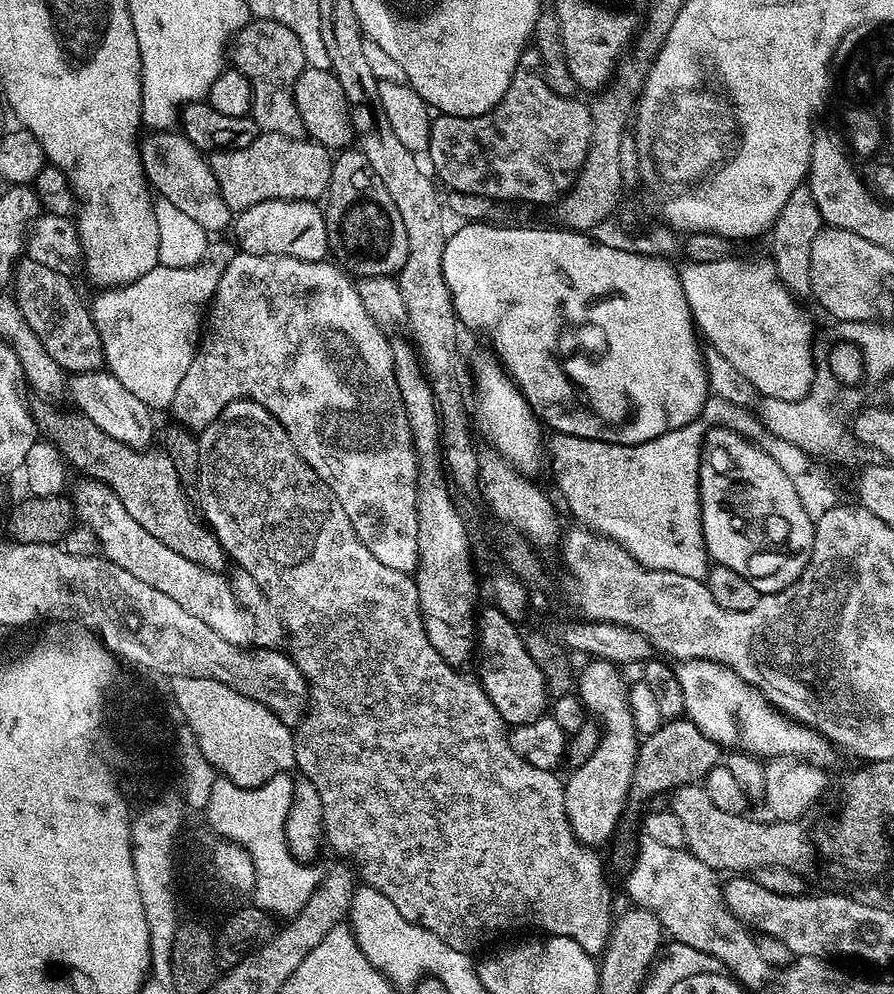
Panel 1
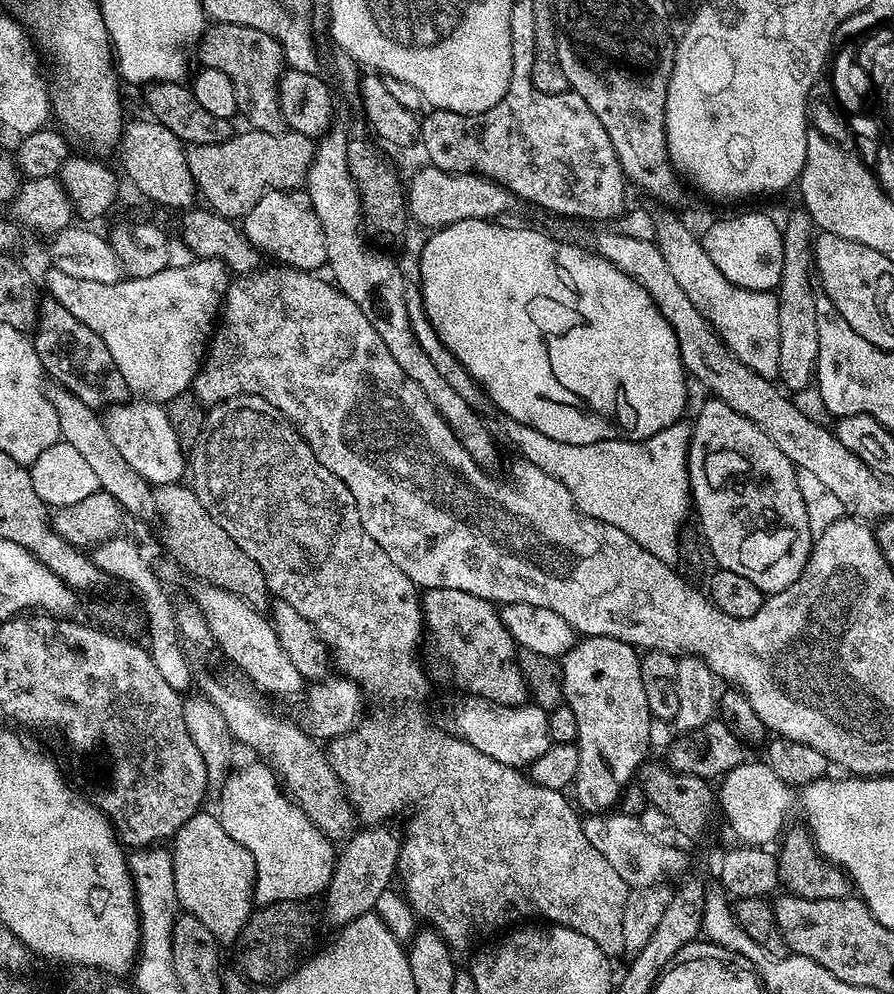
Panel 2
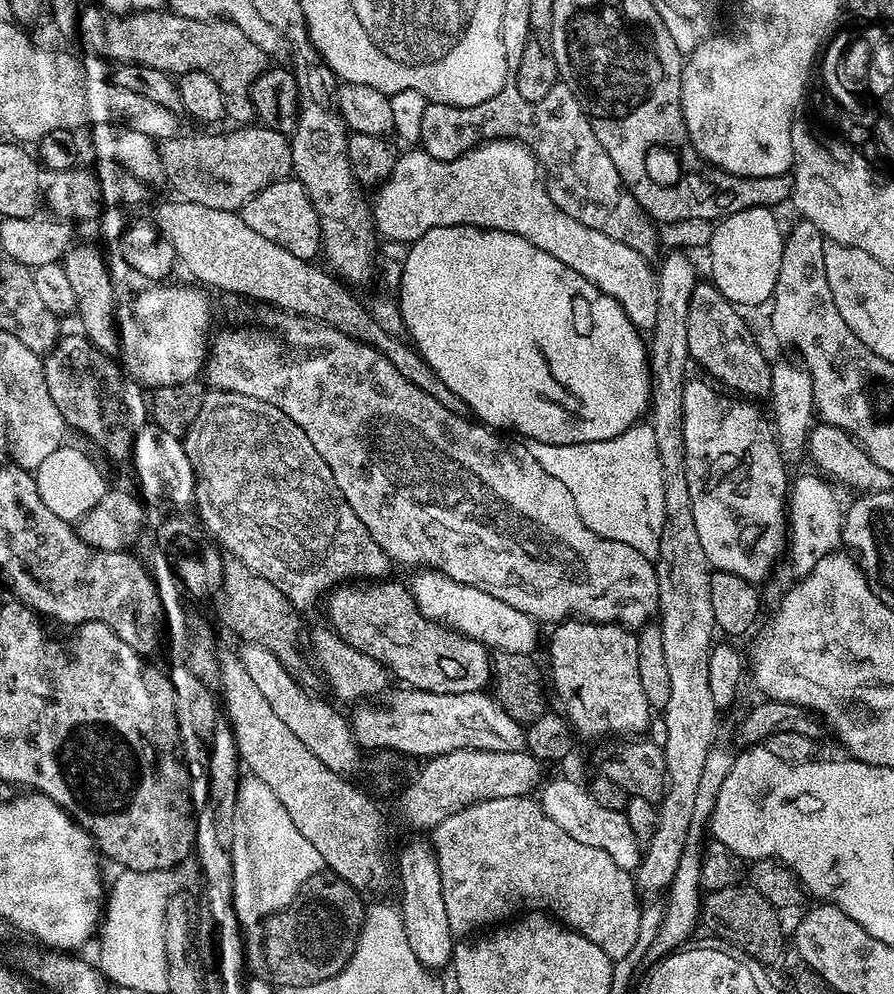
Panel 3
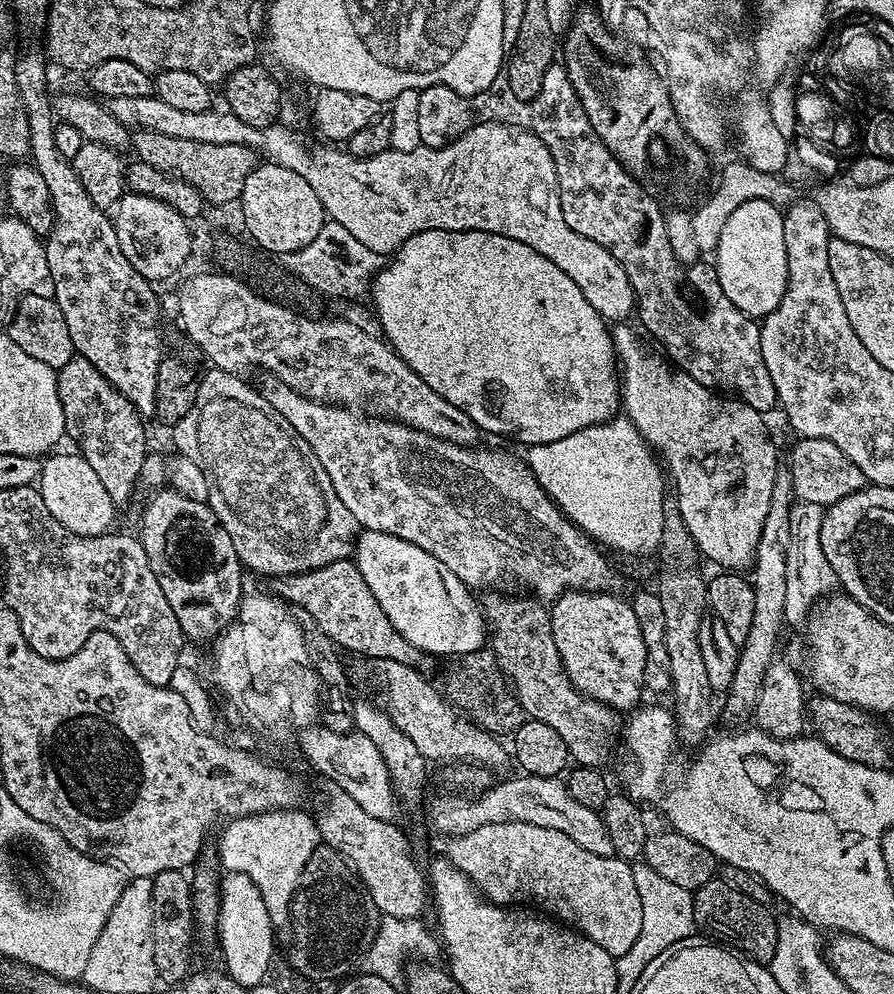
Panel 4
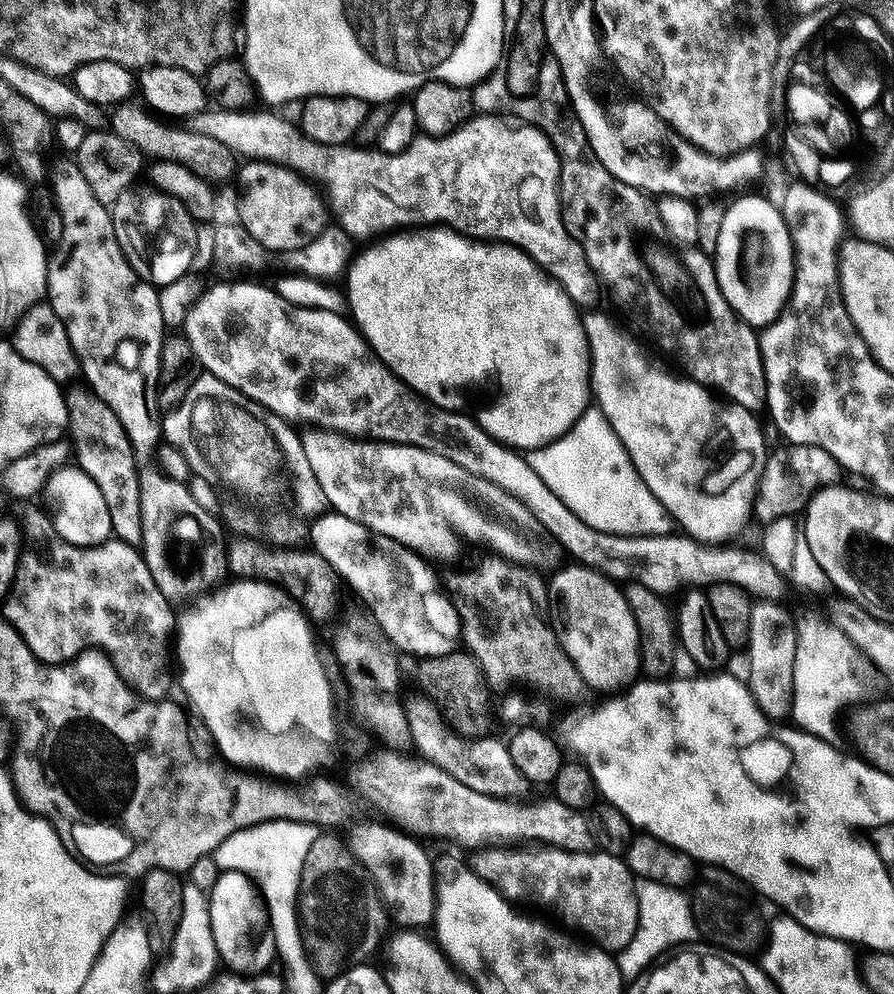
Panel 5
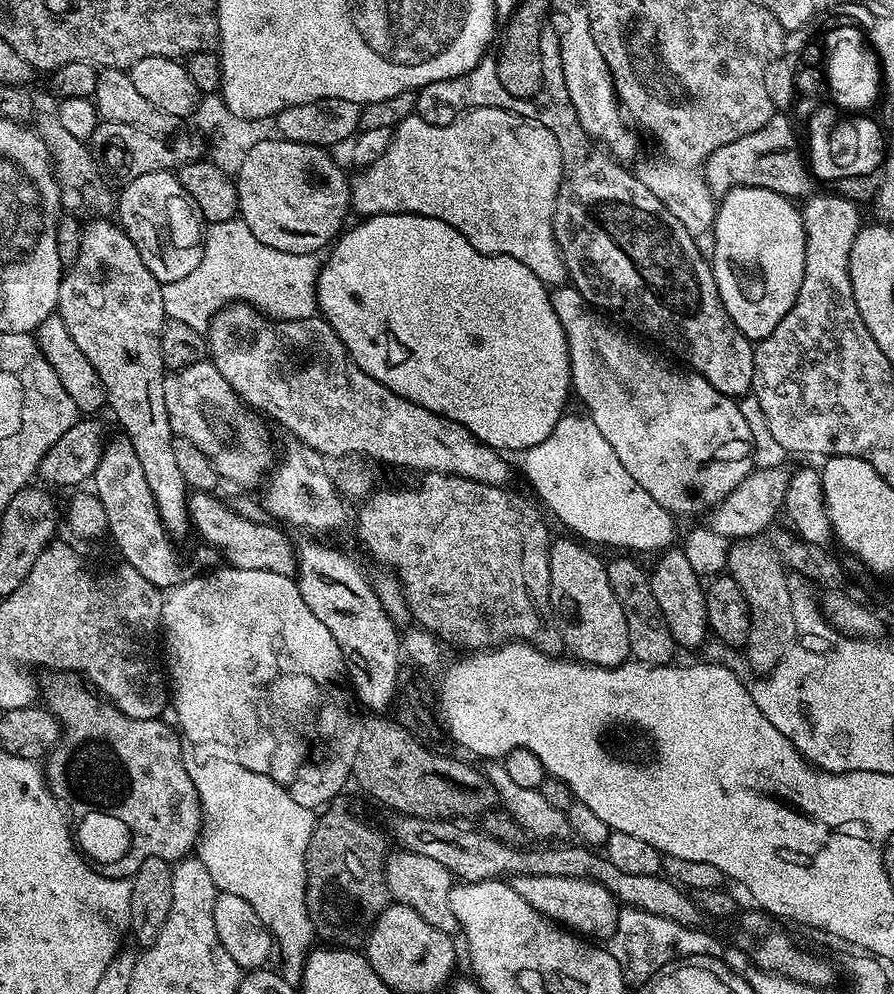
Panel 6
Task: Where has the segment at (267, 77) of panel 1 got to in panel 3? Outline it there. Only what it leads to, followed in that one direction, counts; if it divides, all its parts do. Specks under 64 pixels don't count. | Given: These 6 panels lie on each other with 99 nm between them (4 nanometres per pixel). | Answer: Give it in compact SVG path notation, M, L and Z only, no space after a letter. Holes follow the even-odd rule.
M93 6L88 8L84 13L81 11L80 24L78 20L78 32L80 28L80 40L93 52L96 56L109 56L112 62L131 62L134 64L145 64L146 66L154 66L154 70L162 70L169 74L179 74L182 72L201 72L202 74L210 74L210 78L214 78L214 82L218 82L218 90L222 90L222 98L226 98L226 117L229 121L235 122L240 126L248 126L256 120L255 106L252 104L251 88L254 86L256 79L261 76L264 69L269 67L270 60L264 55L258 46L254 46L254 42L250 42L250 38L246 38L246 34L242 34L242 30L238 30L238 26L231 24L229 20L191 20L185 16L180 16L178 13L171 10L153 10L151 12L130 12L127 14L117 14L108 12L105 8Z

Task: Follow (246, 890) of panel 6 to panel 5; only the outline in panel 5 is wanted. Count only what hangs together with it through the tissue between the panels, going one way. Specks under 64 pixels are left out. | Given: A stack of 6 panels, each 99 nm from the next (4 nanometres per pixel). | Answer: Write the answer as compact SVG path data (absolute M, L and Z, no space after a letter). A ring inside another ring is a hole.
M266 820L249 828L238 830L216 848L214 861L217 869L240 871L252 880L264 907L268 924L276 928L288 928L288 904L296 904L300 897L300 879L306 850L314 846L318 829L314 824L294 820Z

